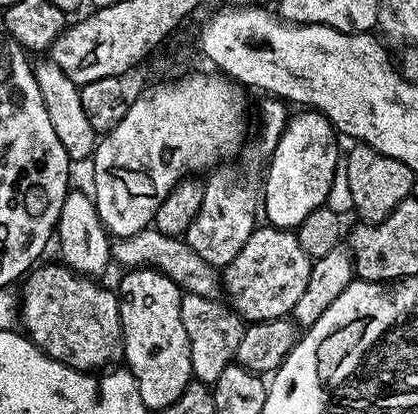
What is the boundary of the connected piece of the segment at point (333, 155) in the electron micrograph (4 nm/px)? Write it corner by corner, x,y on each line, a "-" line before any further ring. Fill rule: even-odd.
297,110
290,115
288,124
285,125
283,134
275,146
272,156
268,157
267,169
263,176
263,216
275,228
295,230
311,214
311,210
322,207
333,188
333,179
339,176
339,152
337,156
338,133
332,122
316,110

